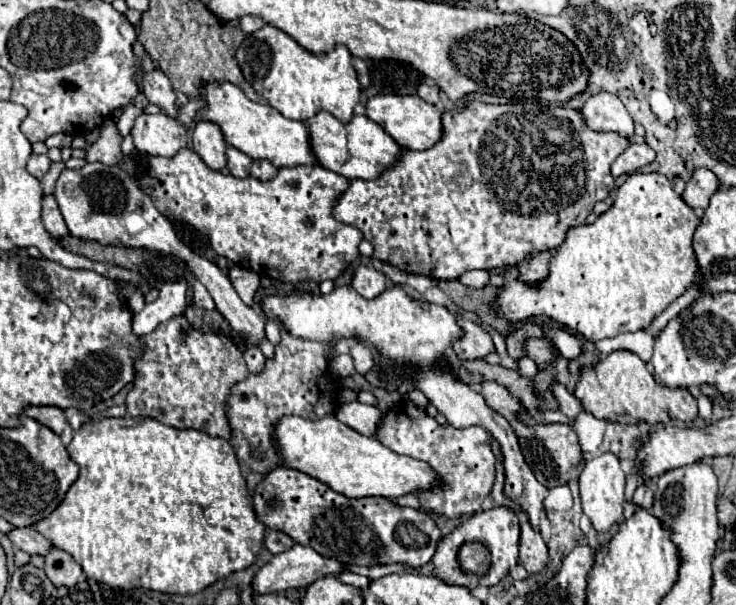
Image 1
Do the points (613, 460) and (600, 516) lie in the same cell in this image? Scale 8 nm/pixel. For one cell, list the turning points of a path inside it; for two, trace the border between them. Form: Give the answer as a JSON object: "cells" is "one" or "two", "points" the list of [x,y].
{"cells":"one","points":[[601,485],[599,495]]}

